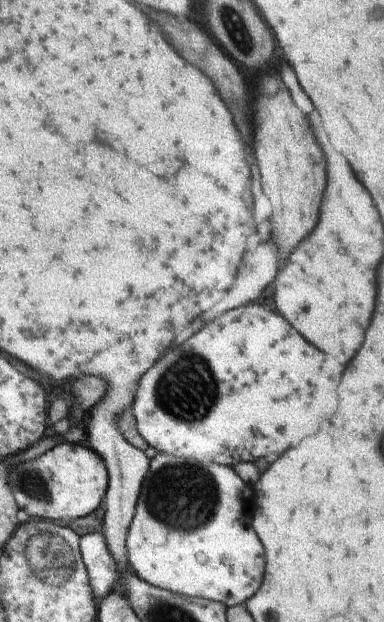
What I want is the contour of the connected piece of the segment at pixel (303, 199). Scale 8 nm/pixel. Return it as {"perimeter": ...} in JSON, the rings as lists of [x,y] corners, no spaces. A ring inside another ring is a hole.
{"perimeter":[[[263,74],[250,81],[259,92],[252,99],[252,148],[261,172],[261,190],[271,207],[271,238],[277,248],[278,268],[293,246],[315,226],[326,185],[326,160],[307,119],[295,108],[281,79]]]}

